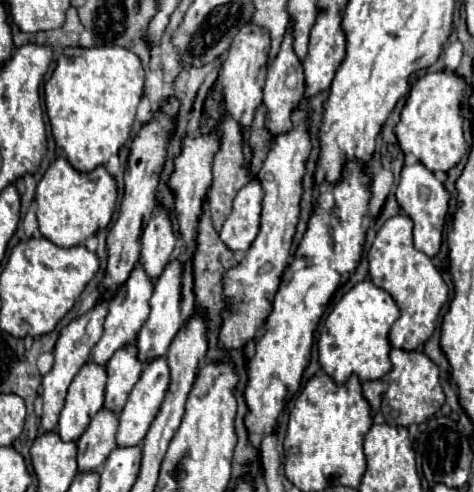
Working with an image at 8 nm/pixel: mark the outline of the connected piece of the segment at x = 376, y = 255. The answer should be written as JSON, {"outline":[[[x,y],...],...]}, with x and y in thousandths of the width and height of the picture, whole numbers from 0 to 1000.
{"outline":[[[833,437],[812,449],[812,457],[800,465],[783,506],[778,506],[778,567],[787,579],[821,591],[829,612],[838,616],[846,640],[829,657],[821,673],[825,705],[850,709],[850,713],[876,713],[884,709],[918,673],[922,640],[943,612],[947,587],[909,535],[909,526],[880,510],[871,502],[871,449],[859,437]]]}

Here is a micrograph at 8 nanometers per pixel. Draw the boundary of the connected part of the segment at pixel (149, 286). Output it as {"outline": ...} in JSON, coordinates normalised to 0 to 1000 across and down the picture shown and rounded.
{"outline":[[[289,539],[276,551],[276,559],[264,571],[264,579],[251,587],[251,596],[230,612],[230,636],[226,636],[226,648],[222,648],[222,673],[217,673],[217,685],[205,693],[205,701],[192,713],[192,726],[188,726],[192,738],[226,742],[226,734],[238,726],[238,717],[247,709],[259,709],[268,701],[281,701],[293,669],[310,652],[310,636],[314,636],[314,624],[310,620],[314,620],[319,596],[323,596],[323,571],[306,559],[302,543]]]}

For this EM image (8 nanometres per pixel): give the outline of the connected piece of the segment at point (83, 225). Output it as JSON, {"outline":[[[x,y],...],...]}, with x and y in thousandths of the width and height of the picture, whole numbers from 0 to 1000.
{"outline":[[[124,319],[86,360],[74,392],[74,413],[82,470],[91,482],[124,502],[175,498],[179,486],[230,457],[247,413],[247,376],[222,339],[205,339],[188,352],[167,352],[141,331],[137,319]]]}

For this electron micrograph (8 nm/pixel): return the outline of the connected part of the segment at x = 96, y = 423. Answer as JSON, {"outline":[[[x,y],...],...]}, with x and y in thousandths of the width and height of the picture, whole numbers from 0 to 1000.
{"outline":[[[213,831],[188,860],[184,876],[162,896],[162,945],[167,961],[196,961],[209,957],[230,921],[247,909],[243,880],[247,880],[247,843]]]}

